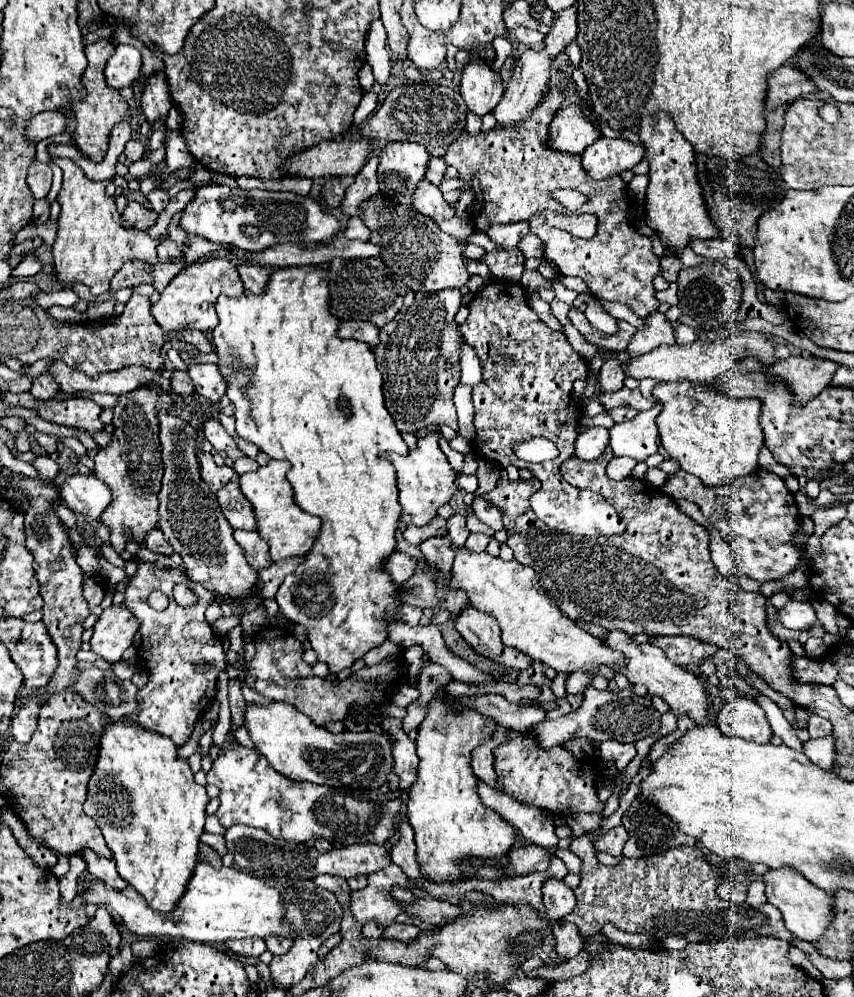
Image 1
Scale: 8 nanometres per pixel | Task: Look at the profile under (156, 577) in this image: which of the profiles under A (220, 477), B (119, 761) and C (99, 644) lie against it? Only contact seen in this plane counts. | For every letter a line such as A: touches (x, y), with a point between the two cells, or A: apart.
A: apart
B: touches (153, 731)
C: touches (133, 614)

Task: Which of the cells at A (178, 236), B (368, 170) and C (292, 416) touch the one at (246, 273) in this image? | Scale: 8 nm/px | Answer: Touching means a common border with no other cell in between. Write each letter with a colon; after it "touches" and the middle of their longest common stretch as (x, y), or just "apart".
A: apart
B: apart
C: touches (262, 288)

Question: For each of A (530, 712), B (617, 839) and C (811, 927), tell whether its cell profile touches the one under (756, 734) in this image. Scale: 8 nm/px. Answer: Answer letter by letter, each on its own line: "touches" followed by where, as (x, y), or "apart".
A: apart
B: apart
C: apart

